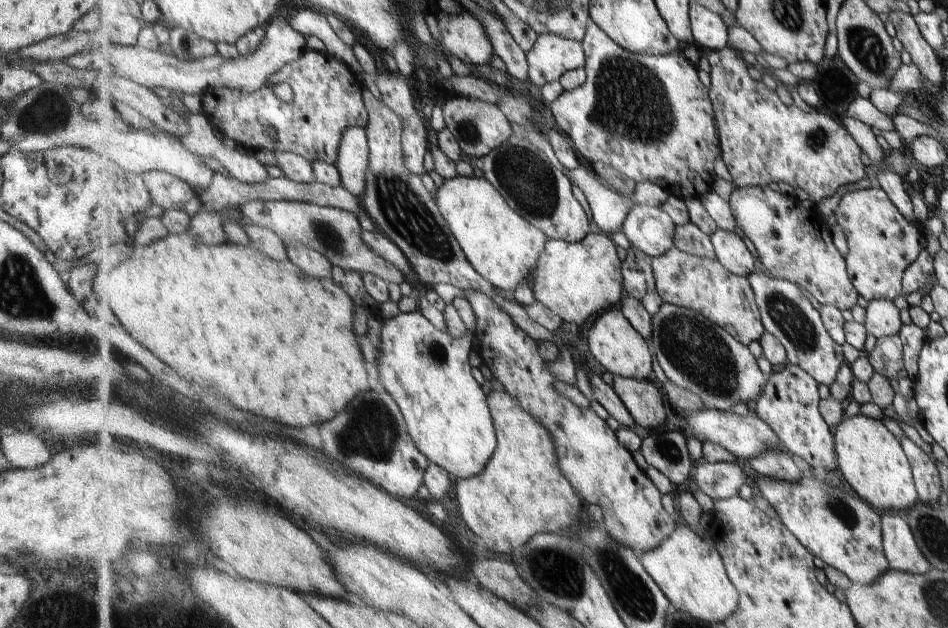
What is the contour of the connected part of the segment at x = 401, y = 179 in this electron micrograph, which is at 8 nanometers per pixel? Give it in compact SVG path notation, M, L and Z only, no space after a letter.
M365 87L364 96L366 109L370 120L367 126L368 143L370 146L369 168L367 171L367 186L363 196L363 204L367 214L376 222L379 231L400 246L405 256L410 260L413 270L419 279L427 286L445 283L461 288L463 291L473 289L486 294L499 307L510 314L514 323L521 327L531 338L548 340L559 349L561 338L552 330L545 328L533 320L527 309L509 298L503 298L499 291L471 264L458 238L453 234L449 223L442 215L434 192L429 192L423 184L421 175L411 172L404 157L402 136L404 133L403 119L376 95Z

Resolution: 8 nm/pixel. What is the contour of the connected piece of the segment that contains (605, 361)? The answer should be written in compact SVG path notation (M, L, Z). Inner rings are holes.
M619 307L603 313L588 332L589 350L592 356L616 377L647 379L653 374L653 354L647 339L633 326Z

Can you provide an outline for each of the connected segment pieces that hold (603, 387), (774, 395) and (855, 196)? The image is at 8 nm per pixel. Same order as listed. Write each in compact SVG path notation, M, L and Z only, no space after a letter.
M592 375L589 382L596 400L609 412L610 416L615 418L622 426L631 429L636 422L629 409L623 404L617 391L598 375Z
M787 364L782 372L769 376L762 395L755 401L755 414L770 424L781 437L783 444L795 456L800 456L811 467L833 470L837 468L834 433L821 414L819 383L800 366Z
M881 186L858 191L845 188L835 218L848 238L850 248L845 258L860 296L869 302L904 296L904 274L925 246L922 227L908 219Z

